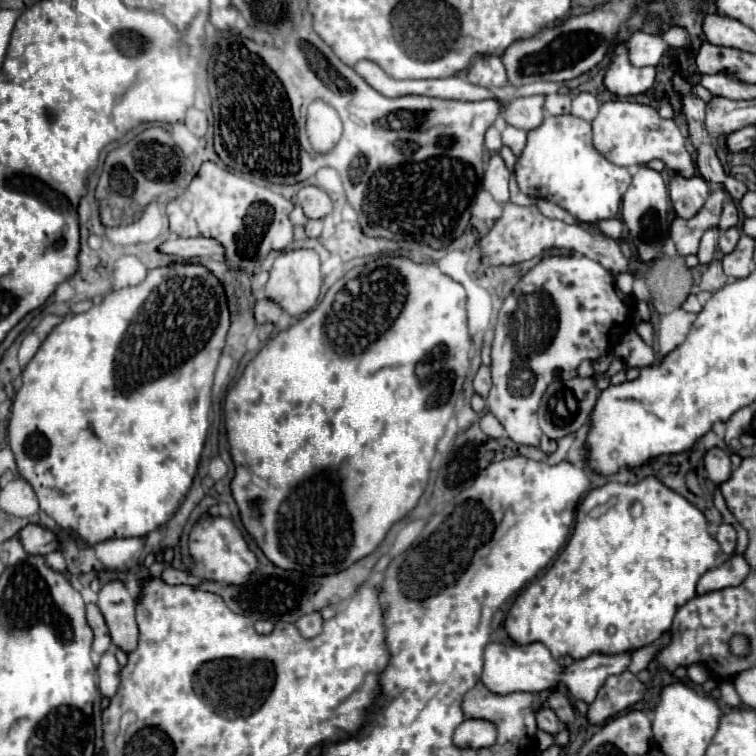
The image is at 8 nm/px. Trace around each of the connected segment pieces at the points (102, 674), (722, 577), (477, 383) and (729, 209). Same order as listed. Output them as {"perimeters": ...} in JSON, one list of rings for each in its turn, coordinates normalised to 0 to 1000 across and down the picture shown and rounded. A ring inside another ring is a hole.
{"perimeters":[[[[138,862],[130,878],[130,910],[135,921],[148,923],[159,905],[159,878],[148,862]]],[[[971,733],[966,741],[960,741],[955,749],[937,754],[923,767],[923,786],[937,786],[947,780],[958,780],[963,775],[976,775],[987,762],[992,751],[981,733]]],[[[635,484],[635,489],[632,489],[630,497],[627,497],[627,516],[630,516],[630,521],[635,521],[635,524],[643,529],[648,513],[651,513],[648,487],[646,487],[646,484]]],[[[960,265],[950,302],[952,302],[952,304],[963,304],[963,302],[968,302],[968,299],[974,299],[974,296],[976,296],[976,275],[971,272],[968,265]]]]}

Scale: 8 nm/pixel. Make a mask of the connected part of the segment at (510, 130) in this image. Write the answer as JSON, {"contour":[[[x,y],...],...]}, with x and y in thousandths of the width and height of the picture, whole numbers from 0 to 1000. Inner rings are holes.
{"contour":[[[669,167],[669,172],[664,175],[664,188],[685,206],[696,190],[696,175],[680,167]]]}

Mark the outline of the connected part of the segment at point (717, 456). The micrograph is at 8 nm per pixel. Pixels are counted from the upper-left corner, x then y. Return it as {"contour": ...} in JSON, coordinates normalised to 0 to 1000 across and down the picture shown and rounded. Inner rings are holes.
{"contour":[[[955,593],[937,595],[937,601],[931,603],[931,619],[937,624],[937,632],[944,640],[955,640],[958,635],[963,635],[963,630],[968,627],[968,614],[966,614],[963,598]]]}

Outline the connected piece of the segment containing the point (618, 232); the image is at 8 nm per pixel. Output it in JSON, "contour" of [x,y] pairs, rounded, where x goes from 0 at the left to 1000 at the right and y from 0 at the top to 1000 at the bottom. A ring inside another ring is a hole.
{"contour":[[[796,291],[796,294],[791,294],[791,302],[802,312],[807,312],[810,317],[820,317],[820,312],[823,312],[823,294],[820,291]]]}

